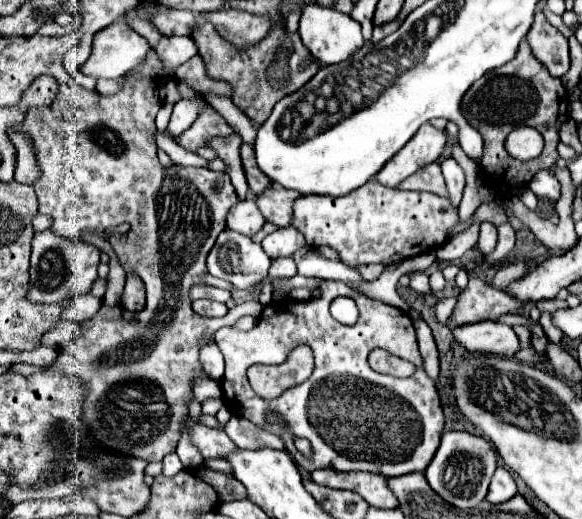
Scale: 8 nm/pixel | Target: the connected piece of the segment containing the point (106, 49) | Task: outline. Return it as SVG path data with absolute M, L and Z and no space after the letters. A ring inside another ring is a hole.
M114 22L94 34L92 54L82 72L94 78L122 78L138 68L150 50L146 38L136 34L128 24Z

